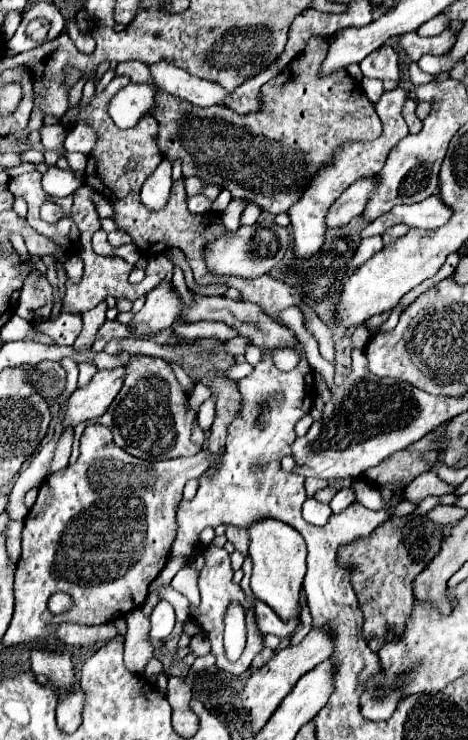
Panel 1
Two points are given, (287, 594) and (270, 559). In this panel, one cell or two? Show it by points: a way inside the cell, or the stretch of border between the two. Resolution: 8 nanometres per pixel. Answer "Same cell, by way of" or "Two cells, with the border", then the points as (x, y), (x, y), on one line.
Same cell, by way of (278, 577)

